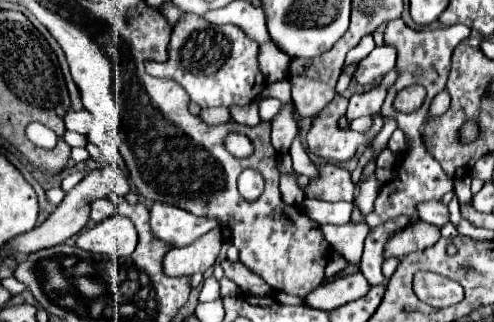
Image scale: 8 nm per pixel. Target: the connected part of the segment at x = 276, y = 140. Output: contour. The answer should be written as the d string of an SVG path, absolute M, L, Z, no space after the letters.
M288 102L288 108L282 108L270 122L272 124L272 146L278 152L288 152L294 136L298 134L296 120L290 112L292 112L292 106Z

